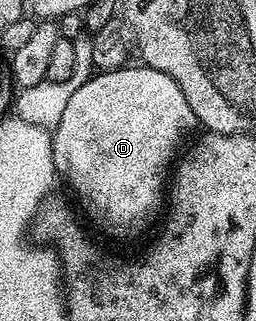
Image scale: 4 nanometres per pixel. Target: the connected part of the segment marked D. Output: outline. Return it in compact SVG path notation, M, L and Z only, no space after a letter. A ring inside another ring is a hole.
M133 67L98 71L93 74L97 76L90 80L82 79L63 109L63 118L59 118L51 132L56 175L69 183L90 222L113 240L133 240L143 235L149 223L156 218L157 211L159 216L167 196L167 181L175 157L182 147L181 139L195 124L191 106L187 106L187 98L183 98L183 90L179 90L175 81L154 68Z

